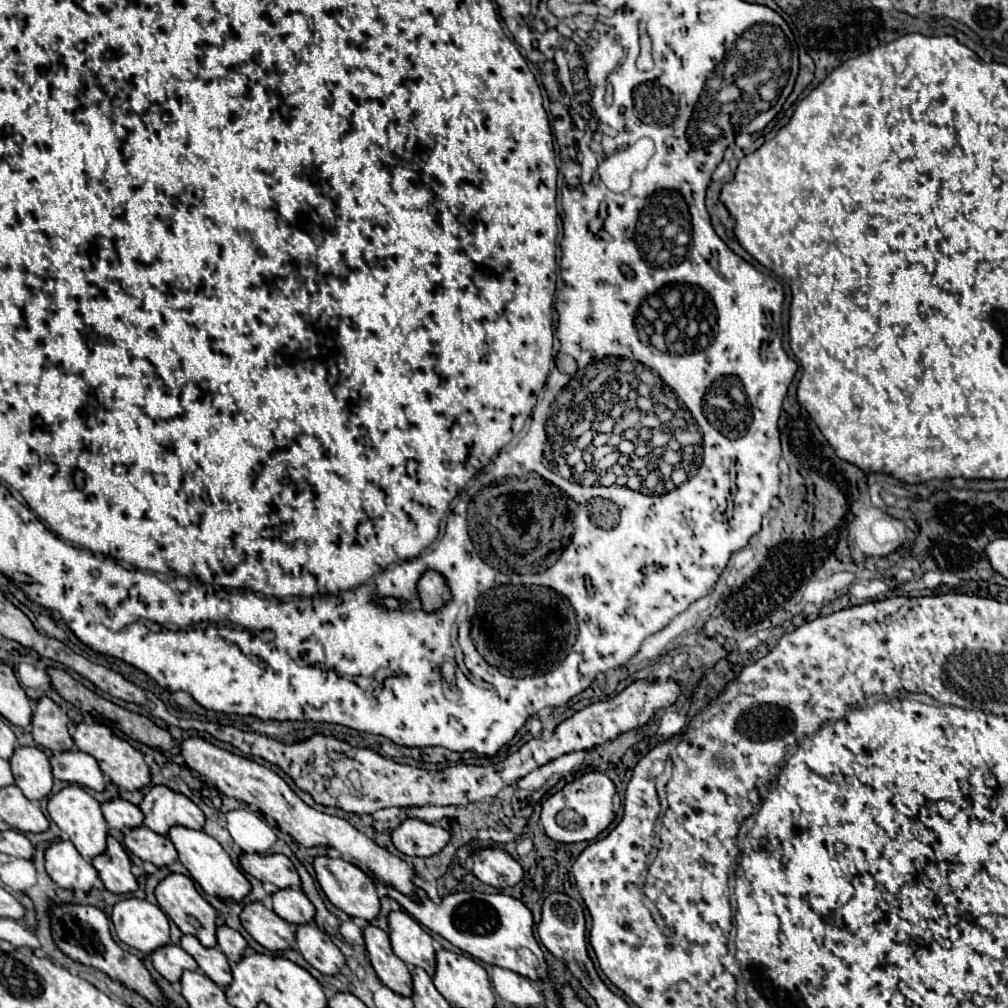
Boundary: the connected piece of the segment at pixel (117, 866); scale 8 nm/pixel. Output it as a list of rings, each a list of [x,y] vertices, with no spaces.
[[[108,837],[108,849],[94,857],[92,865],[100,873],[100,879],[108,891],[122,895],[138,889],[138,881],[132,875],[132,861],[126,849],[114,837]]]

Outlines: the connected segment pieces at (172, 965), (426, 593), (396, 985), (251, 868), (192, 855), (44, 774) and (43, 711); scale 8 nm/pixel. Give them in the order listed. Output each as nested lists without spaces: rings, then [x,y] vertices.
[[[166,945],[152,953],[154,969],[170,983],[180,981],[184,971],[196,971],[198,963],[178,945]]]
[[[426,571],[422,575],[422,579],[418,581],[418,593],[420,593],[420,601],[426,609],[438,609],[440,605],[444,605],[450,599],[446,579],[436,571]]]
[[[366,927],[364,929],[364,941],[366,941],[366,951],[368,959],[378,973],[380,981],[390,987],[394,993],[402,997],[412,995],[412,975],[406,967],[404,961],[400,961],[390,947],[388,933],[384,933],[380,927]]]
[[[248,855],[240,857],[246,873],[278,889],[300,889],[300,875],[286,855]]]
[[[172,827],[168,837],[174,843],[174,847],[178,849],[180,863],[188,869],[190,877],[200,883],[200,887],[204,889],[206,895],[220,897],[226,903],[242,903],[244,897],[252,891],[244,873],[232,863],[228,853],[222,849],[222,845],[214,837],[206,835],[204,831],[190,831],[186,827]]]
[[[18,747],[10,759],[12,775],[16,785],[22,789],[24,797],[30,801],[40,801],[52,791],[52,767],[48,755],[38,747]]]
[[[42,697],[36,703],[32,715],[32,735],[38,745],[50,749],[52,753],[64,753],[74,747],[68,733],[68,717],[50,697]]]

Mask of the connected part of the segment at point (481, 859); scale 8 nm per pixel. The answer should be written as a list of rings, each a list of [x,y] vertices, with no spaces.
[[[482,849],[472,855],[472,873],[496,889],[514,887],[522,879],[522,867],[502,849]]]

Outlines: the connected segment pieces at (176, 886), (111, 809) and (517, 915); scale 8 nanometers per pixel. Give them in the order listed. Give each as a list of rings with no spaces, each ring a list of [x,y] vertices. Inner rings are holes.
[[[168,875],[156,887],[156,899],[160,909],[180,927],[184,935],[194,935],[204,947],[216,947],[216,911],[214,907],[196,891],[194,881],[186,875]]]
[[[114,799],[110,803],[104,803],[102,813],[104,813],[104,819],[108,821],[108,825],[112,829],[120,829],[120,831],[122,829],[136,829],[144,821],[142,811],[124,799]]]
[[[386,887],[386,889],[388,889],[388,895],[392,899],[396,899],[416,921],[420,921],[430,931],[442,935],[444,939],[448,939],[452,945],[460,947],[474,959],[520,973],[528,979],[544,979],[546,977],[546,961],[544,961],[544,955],[532,933],[532,925],[534,925],[532,913],[528,911],[528,907],[522,901],[508,897],[508,895],[500,895],[500,893],[486,895],[486,893],[470,891],[470,893],[446,895],[446,897],[442,897],[440,905],[432,903],[426,895],[420,893],[422,903],[418,905],[414,901],[410,901],[406,895],[402,895],[400,891],[396,891],[392,887]],[[518,949],[528,949],[534,955],[534,963],[526,963],[518,955]]]

